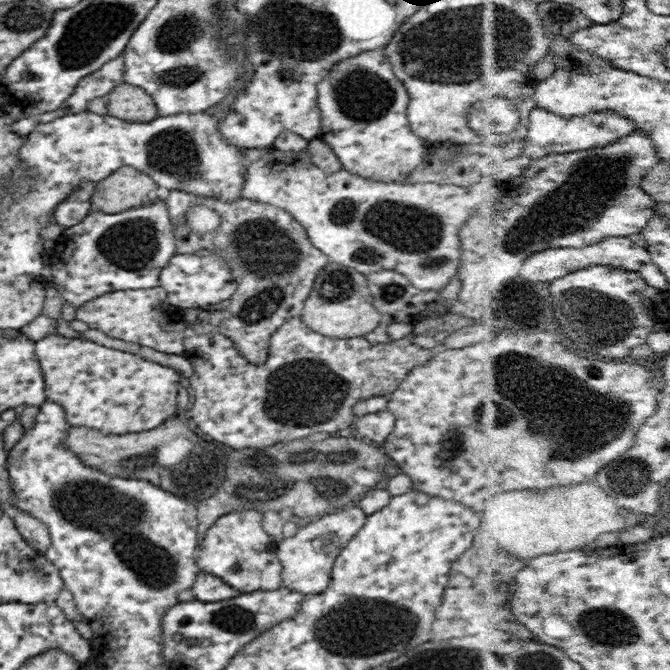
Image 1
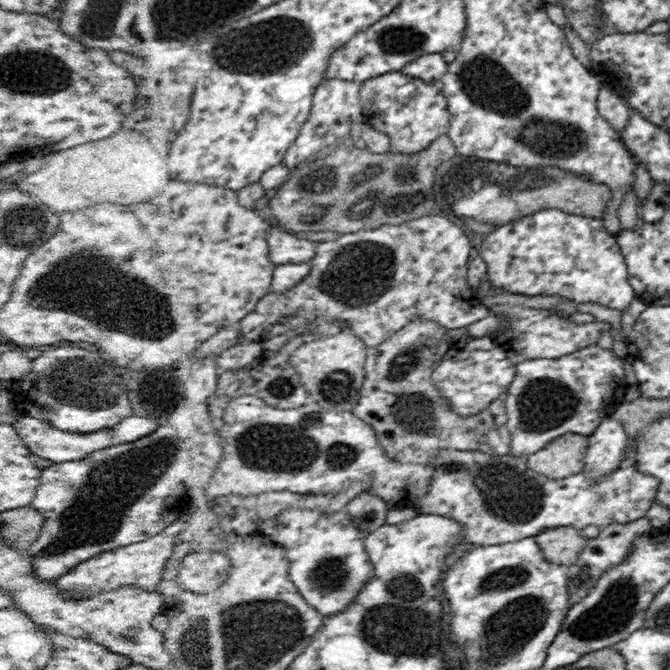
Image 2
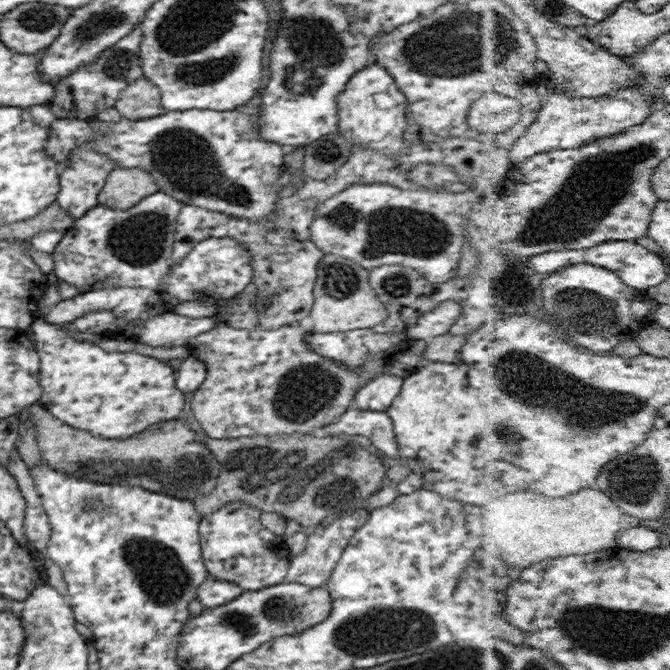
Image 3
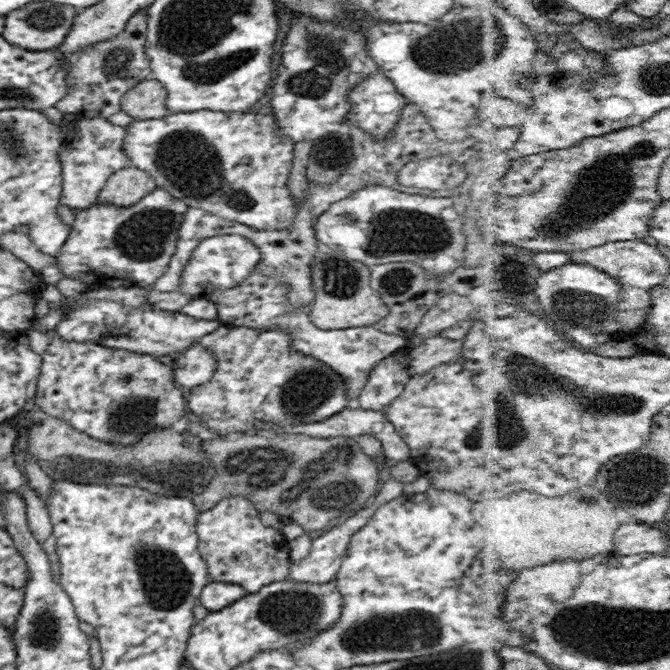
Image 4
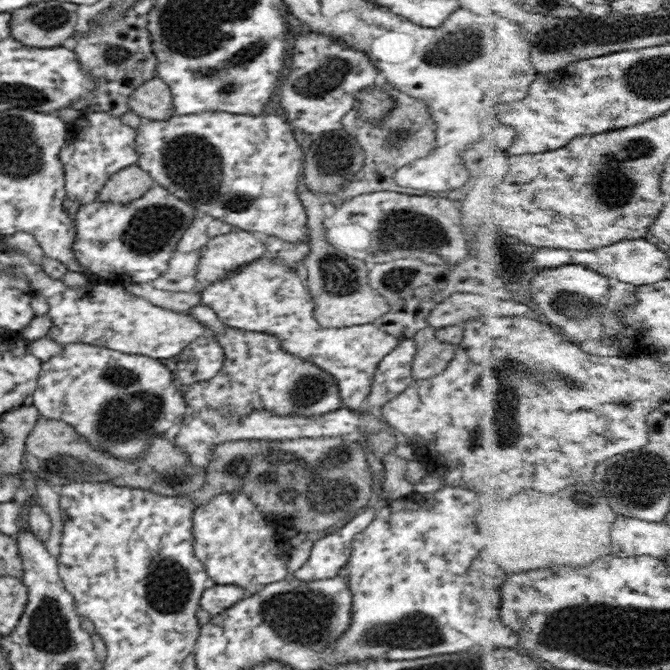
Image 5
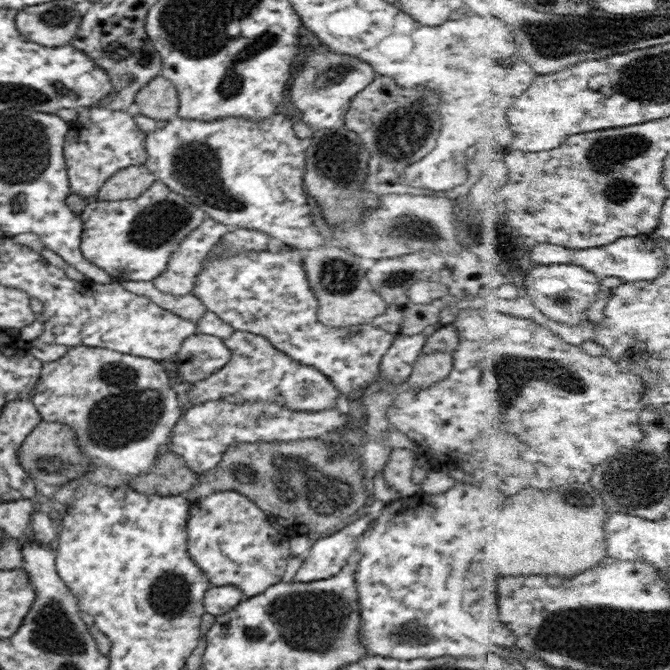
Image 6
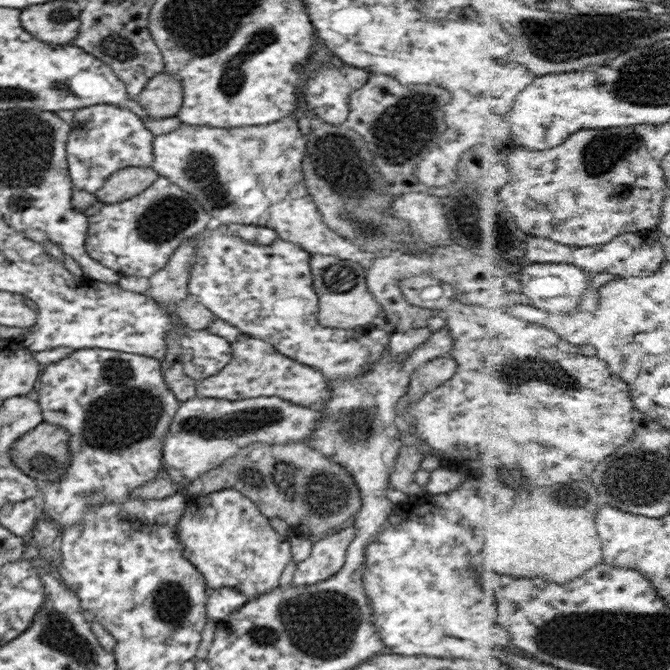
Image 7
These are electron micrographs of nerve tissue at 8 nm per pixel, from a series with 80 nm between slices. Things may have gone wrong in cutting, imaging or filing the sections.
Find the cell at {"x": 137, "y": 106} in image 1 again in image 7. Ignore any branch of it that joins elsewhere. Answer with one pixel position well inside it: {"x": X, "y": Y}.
{"x": 162, "y": 97}

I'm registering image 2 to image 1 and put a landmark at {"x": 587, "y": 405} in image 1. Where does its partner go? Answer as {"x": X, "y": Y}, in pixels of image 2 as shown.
{"x": 77, "y": 294}

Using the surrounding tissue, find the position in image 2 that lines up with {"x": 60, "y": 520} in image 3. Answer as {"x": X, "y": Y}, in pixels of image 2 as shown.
{"x": 588, "y": 121}

